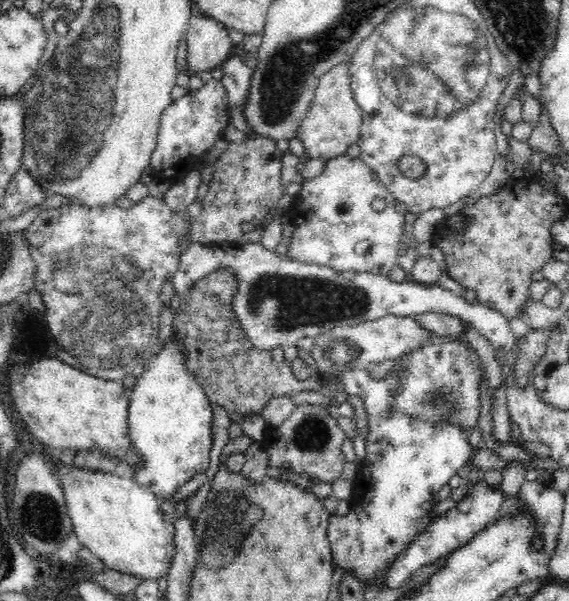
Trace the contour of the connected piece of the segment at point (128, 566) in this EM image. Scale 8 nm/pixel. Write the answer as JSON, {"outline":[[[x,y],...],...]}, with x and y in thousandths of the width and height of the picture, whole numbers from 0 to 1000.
{"outline":[[[98,765],[104,780],[102,799],[111,812],[112,829],[128,884],[146,910],[158,913],[183,938],[185,947],[216,950],[216,955],[241,958],[244,970],[278,965],[297,957],[306,928],[306,862],[281,845],[281,832],[269,820],[248,810],[234,795],[214,795],[192,785],[160,784],[135,779],[132,772],[111,772]]]}

